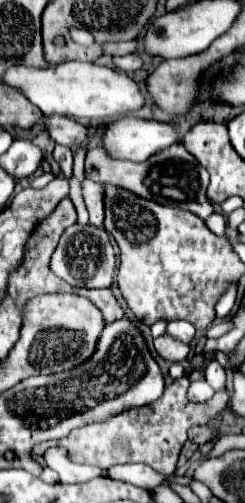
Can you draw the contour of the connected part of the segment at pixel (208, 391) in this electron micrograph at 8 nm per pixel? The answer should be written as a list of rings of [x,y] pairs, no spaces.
[[[193,381],[191,385],[189,385],[189,391],[187,391],[187,399],[191,401],[191,403],[205,403],[205,401],[209,401],[211,397],[213,397],[213,389],[207,385],[207,381]]]

